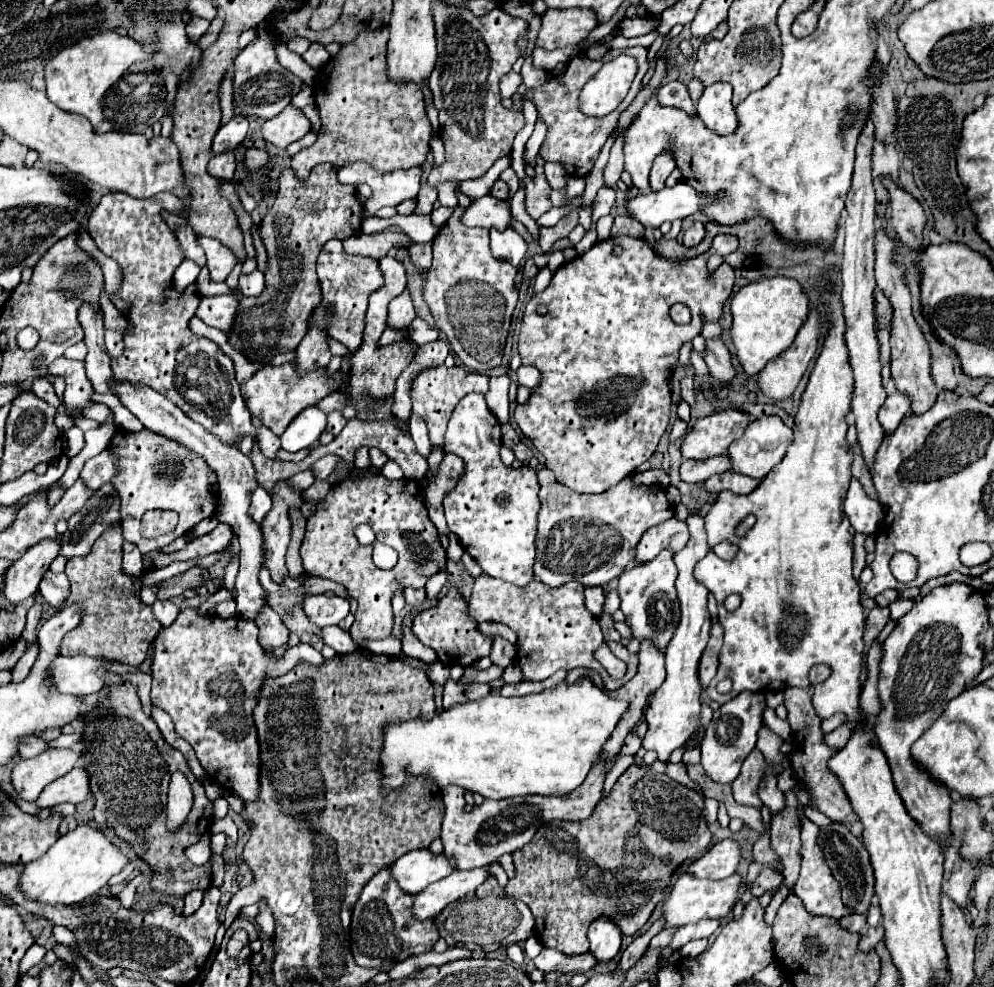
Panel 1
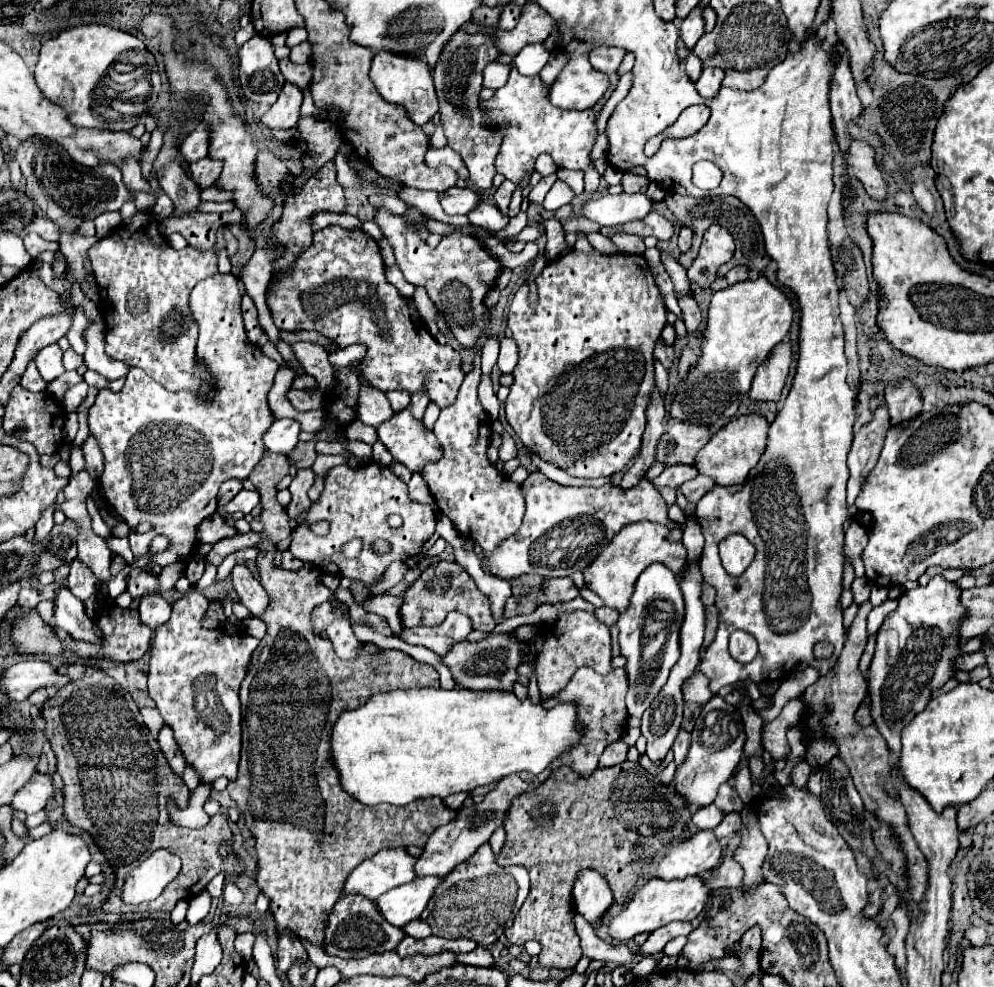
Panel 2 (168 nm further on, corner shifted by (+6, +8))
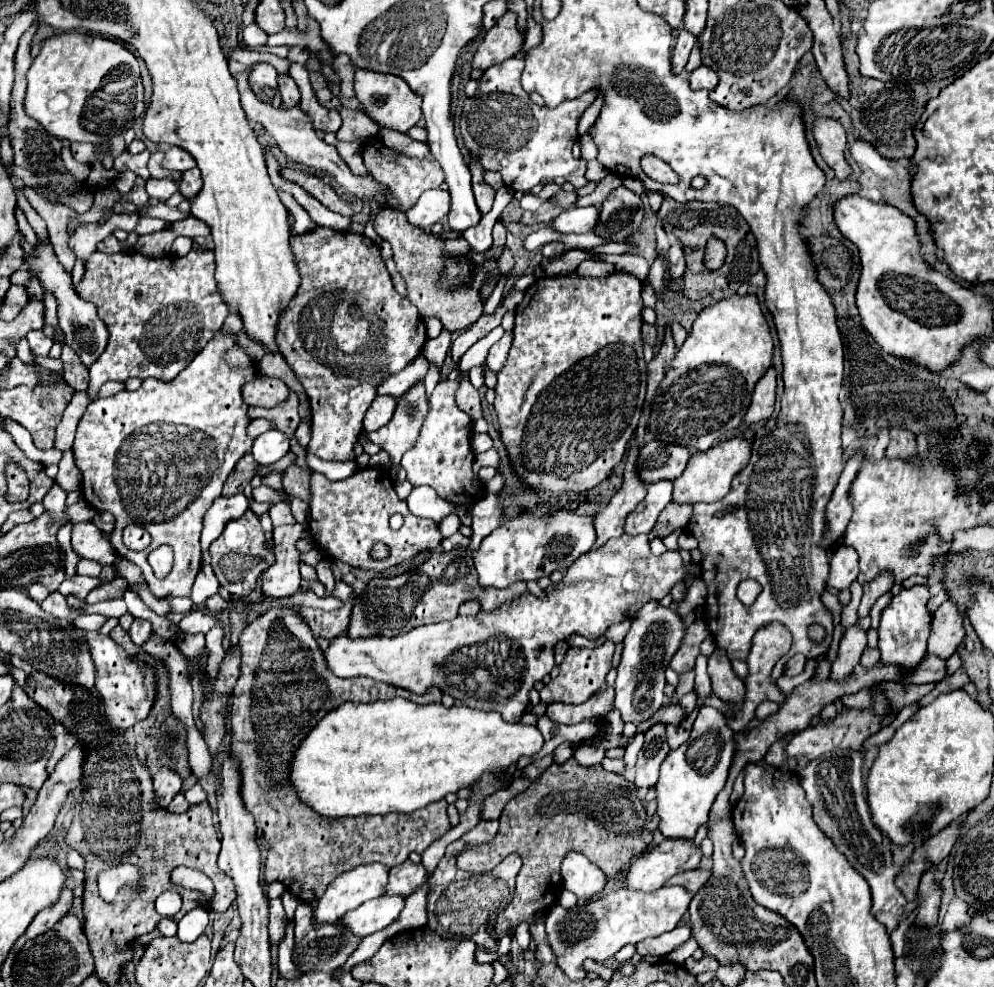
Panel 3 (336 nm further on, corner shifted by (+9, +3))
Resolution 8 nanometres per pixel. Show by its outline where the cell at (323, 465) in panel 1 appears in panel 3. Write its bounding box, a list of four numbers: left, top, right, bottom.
[261,523,309,597]

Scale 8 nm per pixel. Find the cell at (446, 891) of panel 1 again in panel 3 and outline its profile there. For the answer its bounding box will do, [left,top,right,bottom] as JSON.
[341,895,405,937]

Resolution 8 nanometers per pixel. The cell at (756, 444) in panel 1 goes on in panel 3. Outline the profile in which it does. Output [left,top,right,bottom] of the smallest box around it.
[673,437,753,503]

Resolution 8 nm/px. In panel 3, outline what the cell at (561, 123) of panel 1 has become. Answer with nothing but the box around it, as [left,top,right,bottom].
[459,53,597,193]

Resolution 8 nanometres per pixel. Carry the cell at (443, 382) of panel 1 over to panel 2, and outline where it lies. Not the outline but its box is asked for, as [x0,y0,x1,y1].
[266,226,464,440]

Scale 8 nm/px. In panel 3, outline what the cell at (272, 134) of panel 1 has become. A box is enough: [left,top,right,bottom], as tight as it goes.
[279,75,301,109]

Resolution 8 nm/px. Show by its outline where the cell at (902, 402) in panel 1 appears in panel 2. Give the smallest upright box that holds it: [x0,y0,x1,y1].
[848,406,890,506]

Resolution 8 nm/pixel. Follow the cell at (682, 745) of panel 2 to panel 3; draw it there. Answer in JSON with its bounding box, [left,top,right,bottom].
[667,725,689,749]

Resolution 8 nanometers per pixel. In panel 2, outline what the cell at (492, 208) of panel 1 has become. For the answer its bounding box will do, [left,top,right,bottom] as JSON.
[438,186,482,216]

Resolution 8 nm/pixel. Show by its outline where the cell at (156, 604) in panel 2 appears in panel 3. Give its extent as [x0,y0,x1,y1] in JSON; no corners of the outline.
[129,619,153,647]

